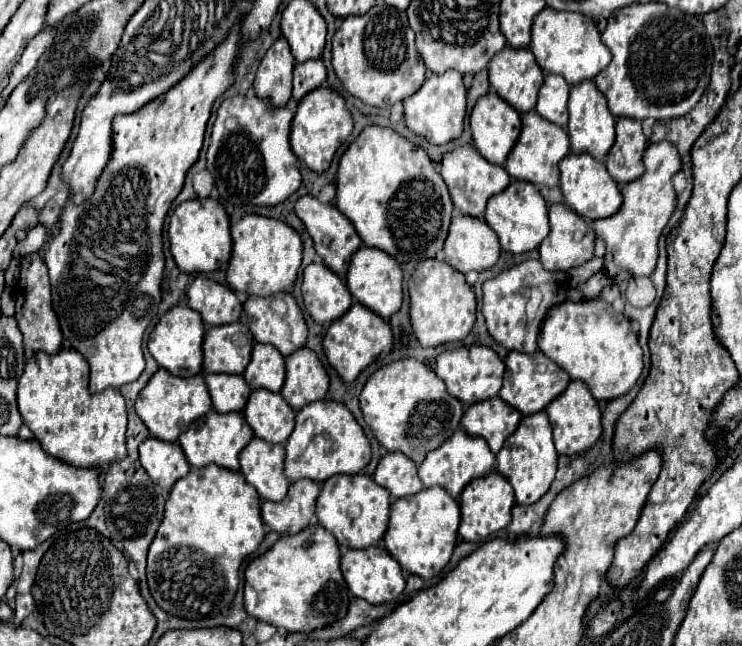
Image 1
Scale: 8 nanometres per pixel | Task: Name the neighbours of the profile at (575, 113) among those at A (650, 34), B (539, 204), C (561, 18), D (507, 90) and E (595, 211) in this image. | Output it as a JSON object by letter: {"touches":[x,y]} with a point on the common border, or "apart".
{"A":{"touches":[605,99]},"B":"apart","C":{"touches":[581,81]},"D":"apart","E":{"touches":[588,155]}}

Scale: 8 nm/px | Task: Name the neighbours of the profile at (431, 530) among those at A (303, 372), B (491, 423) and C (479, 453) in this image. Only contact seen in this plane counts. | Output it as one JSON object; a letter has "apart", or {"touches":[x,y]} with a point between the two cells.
{"A":"apart","B":"apart","C":{"touches":[443,488]}}

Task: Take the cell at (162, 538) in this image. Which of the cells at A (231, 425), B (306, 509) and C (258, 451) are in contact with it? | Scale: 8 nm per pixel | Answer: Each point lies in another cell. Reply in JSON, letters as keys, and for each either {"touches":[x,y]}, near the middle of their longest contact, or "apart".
{"A":{"touches":[216,465]},"B":{"touches":[261,516]},"C":{"touches":[251,485]}}

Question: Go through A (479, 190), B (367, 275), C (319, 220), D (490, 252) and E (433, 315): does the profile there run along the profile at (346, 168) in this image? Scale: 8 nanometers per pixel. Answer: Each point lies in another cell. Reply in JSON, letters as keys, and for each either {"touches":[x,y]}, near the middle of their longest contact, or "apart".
{"A":{"touches":[446,187]},"B":{"touches":[383,250]},"C":{"touches":[349,220]},"D":{"touches":[447,233]},"E":{"touches":[426,258]}}

